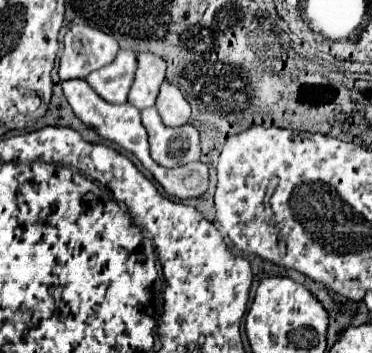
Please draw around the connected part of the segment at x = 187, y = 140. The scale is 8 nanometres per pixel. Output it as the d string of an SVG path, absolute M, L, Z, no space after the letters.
M156 107L142 111L142 125L148 131L150 141L150 153L152 159L162 167L180 167L192 161L200 161L200 133L194 125L182 125L182 127L168 127L162 123Z

